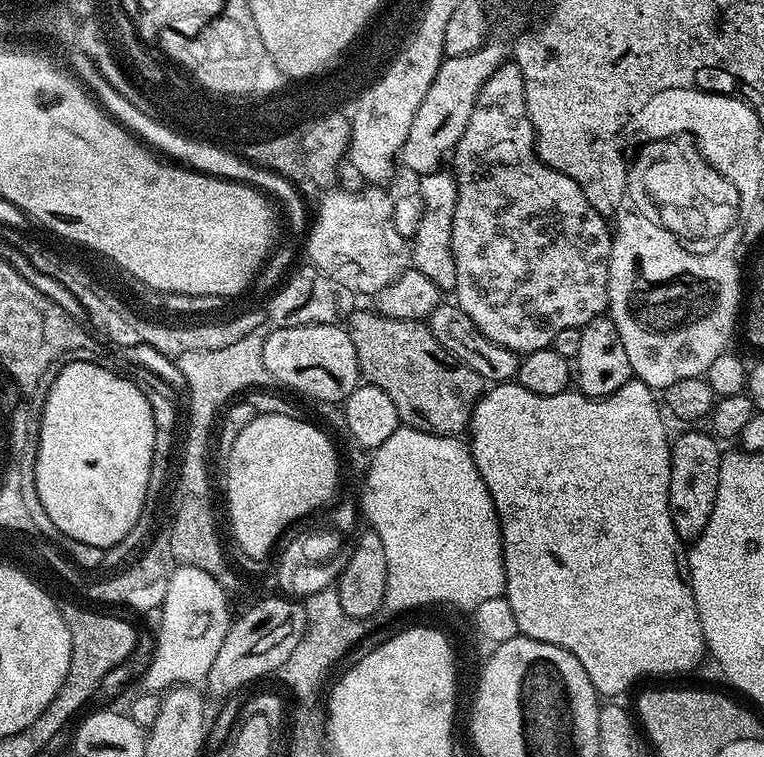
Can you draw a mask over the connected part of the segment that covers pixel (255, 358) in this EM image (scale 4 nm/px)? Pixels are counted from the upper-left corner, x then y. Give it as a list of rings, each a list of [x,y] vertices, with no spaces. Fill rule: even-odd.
[[[269,325],[258,326],[253,332],[227,348],[216,351],[186,352],[180,356],[183,380],[192,381],[192,388],[188,392],[188,403],[196,418],[204,422],[214,420],[216,409],[231,401],[234,394],[254,385],[266,386],[273,383],[272,375],[266,370],[262,359],[262,346],[270,331]]]

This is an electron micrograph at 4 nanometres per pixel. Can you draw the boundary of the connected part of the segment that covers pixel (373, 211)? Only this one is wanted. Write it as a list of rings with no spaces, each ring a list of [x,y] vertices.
[[[368,186],[358,193],[336,195],[324,201],[320,218],[311,217],[310,226],[316,229],[316,259],[311,260],[311,267],[322,270],[328,276],[342,282],[351,292],[377,294],[390,286],[410,268],[410,244],[402,234],[398,234],[392,221],[394,200],[384,193],[380,186]]]

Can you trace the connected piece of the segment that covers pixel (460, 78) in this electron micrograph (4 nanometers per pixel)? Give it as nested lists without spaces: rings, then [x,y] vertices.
[[[490,40],[469,55],[449,57],[440,64],[438,74],[434,76],[426,97],[410,124],[410,132],[400,155],[403,165],[405,162],[420,176],[435,172],[443,165],[443,158],[445,161],[465,133],[482,86],[505,60],[503,48]]]

